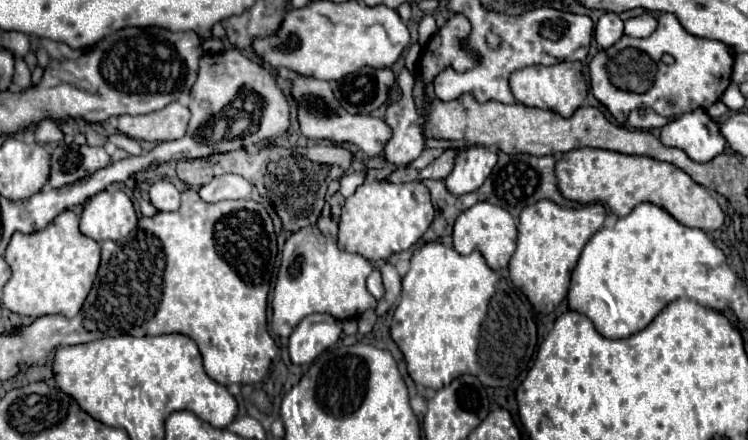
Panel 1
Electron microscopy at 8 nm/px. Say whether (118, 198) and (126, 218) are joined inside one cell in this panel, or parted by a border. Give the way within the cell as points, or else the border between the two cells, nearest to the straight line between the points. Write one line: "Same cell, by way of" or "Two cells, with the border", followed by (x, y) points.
Same cell, by way of (118, 210)

